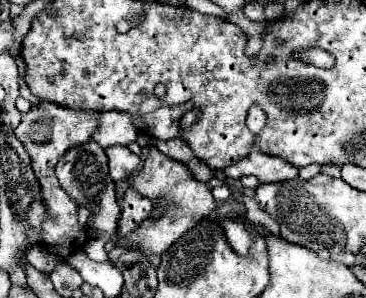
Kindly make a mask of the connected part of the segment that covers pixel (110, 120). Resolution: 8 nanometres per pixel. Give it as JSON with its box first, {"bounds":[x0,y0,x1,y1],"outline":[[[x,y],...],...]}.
{"bounds":[93,111,139,147],"outline":[[[103,111],[99,119],[99,127],[93,133],[93,139],[103,147],[113,145],[129,145],[135,143],[139,135],[139,129],[133,125],[133,119],[129,119],[127,113],[121,111]]]}

